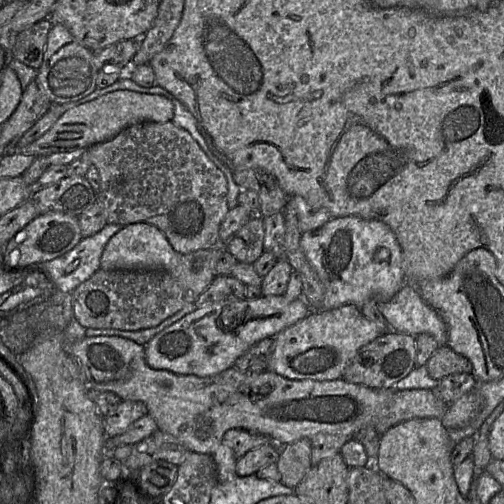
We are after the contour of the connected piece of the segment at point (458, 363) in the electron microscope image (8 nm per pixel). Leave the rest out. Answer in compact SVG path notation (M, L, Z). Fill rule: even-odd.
M440 345L429 358L426 366L429 375L438 381L451 374L472 374L473 371L471 362L447 345Z

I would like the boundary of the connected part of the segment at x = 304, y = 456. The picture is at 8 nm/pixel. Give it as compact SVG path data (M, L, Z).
M302 438L282 446L282 452L277 460L277 468L284 485L295 488L311 467L310 439Z

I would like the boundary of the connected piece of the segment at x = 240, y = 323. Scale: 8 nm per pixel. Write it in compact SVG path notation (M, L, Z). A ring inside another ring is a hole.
M283 295L254 299L228 299L197 307L193 312L166 327L144 345L145 359L149 367L168 370L179 375L209 377L232 366L251 346L264 338L273 338L287 327L305 318L311 309L303 297L288 301Z

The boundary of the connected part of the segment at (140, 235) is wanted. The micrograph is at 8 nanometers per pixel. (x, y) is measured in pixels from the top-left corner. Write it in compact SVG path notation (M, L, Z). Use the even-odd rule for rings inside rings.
M138 222L123 226L110 238L103 250L100 266L103 270L159 271L174 268L178 255L156 226Z

